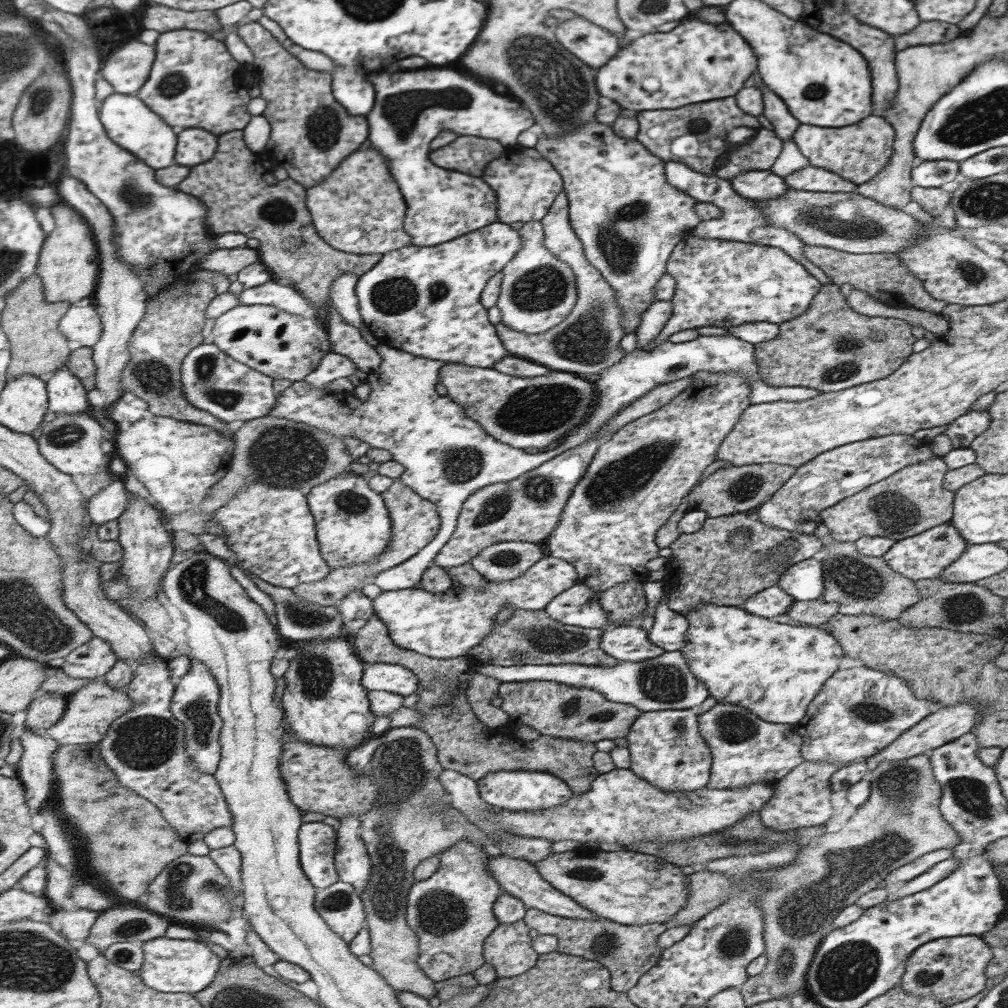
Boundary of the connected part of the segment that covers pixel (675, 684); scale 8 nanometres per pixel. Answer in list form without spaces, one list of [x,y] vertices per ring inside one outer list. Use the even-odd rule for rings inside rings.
[[[663,651],[655,658],[641,662],[618,661],[617,664],[523,664],[493,665],[481,663],[475,667],[481,676],[495,678],[500,683],[548,681],[574,688],[595,689],[607,700],[618,704],[629,704],[643,713],[650,711],[696,710],[710,695],[692,670],[688,668],[683,653]]]

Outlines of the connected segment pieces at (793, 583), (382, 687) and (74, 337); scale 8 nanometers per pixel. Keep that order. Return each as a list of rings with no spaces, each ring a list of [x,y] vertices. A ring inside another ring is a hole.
[[[809,558],[792,564],[780,576],[779,588],[784,589],[796,601],[815,600],[822,593],[822,578],[819,578],[819,562]]]
[[[370,663],[361,685],[367,691],[384,691],[409,696],[419,691],[418,677],[399,664]]]
[[[72,306],[61,319],[61,332],[69,341],[78,342],[81,347],[96,347],[100,337],[104,336],[104,320],[99,319],[100,312],[95,306]]]

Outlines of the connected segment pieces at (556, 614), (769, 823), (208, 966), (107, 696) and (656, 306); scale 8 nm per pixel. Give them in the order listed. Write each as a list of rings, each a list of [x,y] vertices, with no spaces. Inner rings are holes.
[[[576,582],[545,606],[553,620],[581,628],[609,628],[608,613],[602,608],[597,593],[587,584]]]
[[[804,761],[792,768],[779,782],[775,782],[772,795],[759,810],[761,823],[771,831],[792,831],[793,829],[823,825],[832,816],[829,803],[828,778],[840,767],[839,763]]]
[[[161,937],[141,944],[145,962],[140,968],[141,978],[159,992],[187,992],[195,995],[213,984],[222,967],[222,961],[207,944],[197,940],[179,940]]]
[[[102,678],[89,682],[78,692],[67,696],[68,708],[63,718],[47,730],[47,735],[59,742],[59,745],[100,744],[108,734],[113,722],[131,711],[133,699],[127,689],[113,689]]]
[[[659,300],[653,302],[643,314],[641,314],[640,326],[635,334],[635,349],[642,349],[649,342],[653,342],[659,336],[663,326],[671,316],[671,301]]]

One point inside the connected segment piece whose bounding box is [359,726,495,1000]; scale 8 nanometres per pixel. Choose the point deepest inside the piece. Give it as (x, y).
(398, 834)

